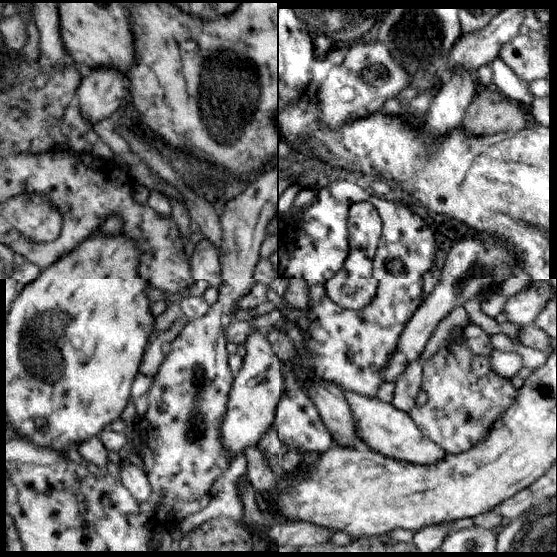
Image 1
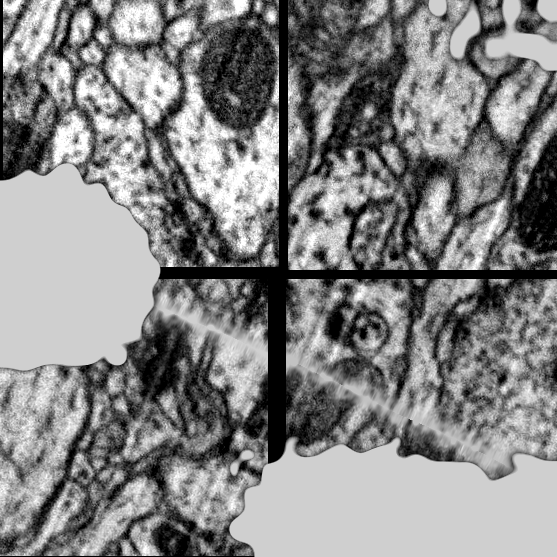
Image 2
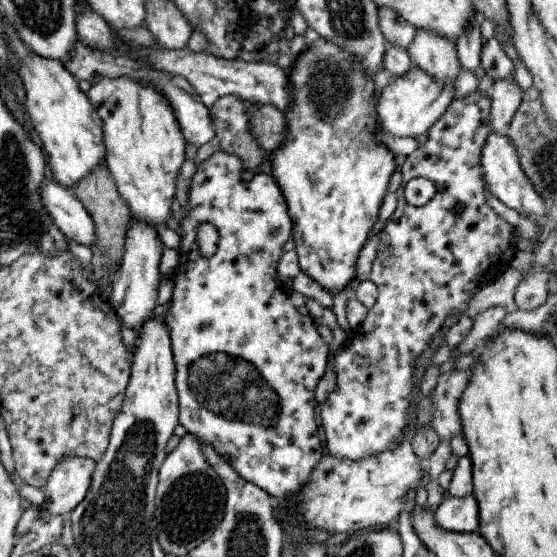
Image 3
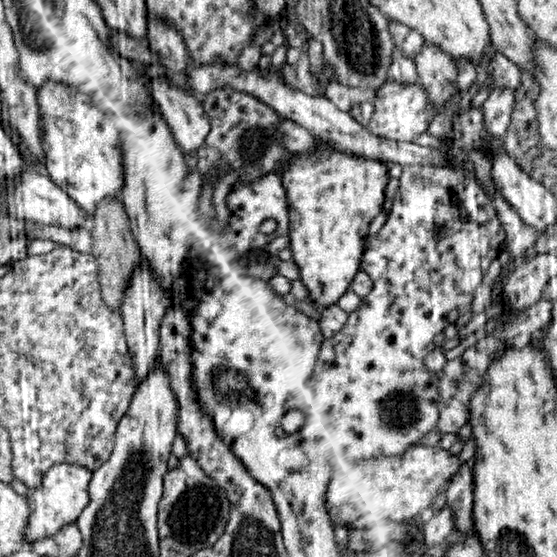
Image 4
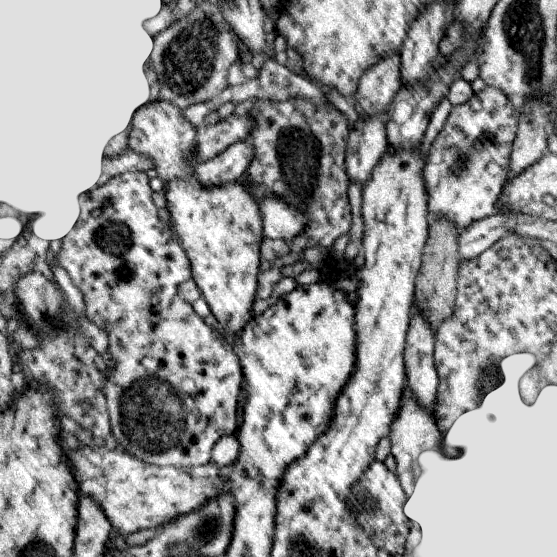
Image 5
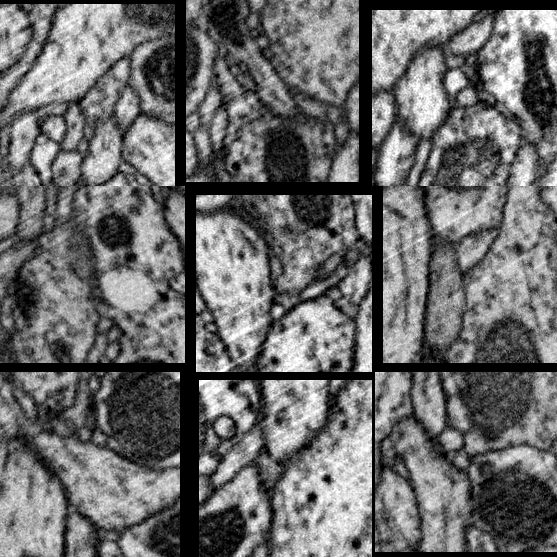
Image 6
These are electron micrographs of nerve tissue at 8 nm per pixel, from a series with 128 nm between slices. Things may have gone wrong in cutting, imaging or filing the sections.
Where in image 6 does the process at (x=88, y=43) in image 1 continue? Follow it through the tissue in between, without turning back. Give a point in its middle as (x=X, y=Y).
(x=162, y=154)

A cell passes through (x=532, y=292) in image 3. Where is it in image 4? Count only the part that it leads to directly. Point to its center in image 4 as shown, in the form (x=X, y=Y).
(x=524, y=288)

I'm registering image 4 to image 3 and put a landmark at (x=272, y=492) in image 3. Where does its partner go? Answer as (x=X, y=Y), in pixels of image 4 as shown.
(x=276, y=498)

